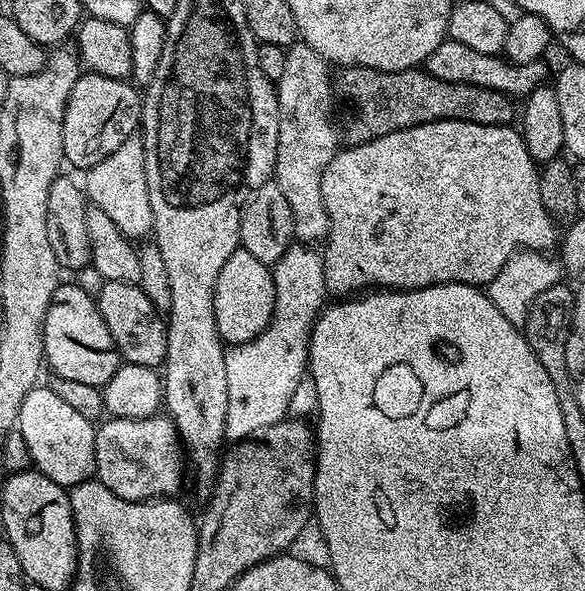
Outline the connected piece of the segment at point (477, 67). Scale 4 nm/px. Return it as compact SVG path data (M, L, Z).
M446 37L444 41L427 57L423 70L431 77L439 77L439 81L462 83L463 85L479 85L483 89L495 89L510 97L526 97L537 87L546 82L544 62L510 63L501 55L475 53L475 49L463 45L458 39Z

